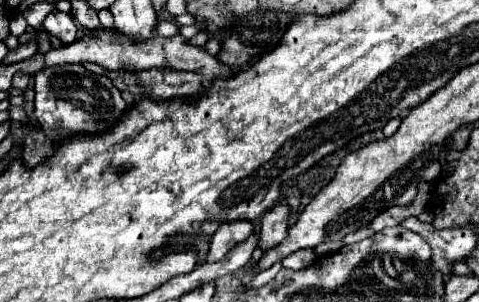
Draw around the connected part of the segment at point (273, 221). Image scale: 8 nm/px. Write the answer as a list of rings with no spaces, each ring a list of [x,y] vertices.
[[[278,201],[270,213],[264,213],[260,219],[260,247],[262,251],[268,251],[276,247],[278,243],[284,241],[288,233],[288,217],[290,217],[290,207],[286,201]]]

